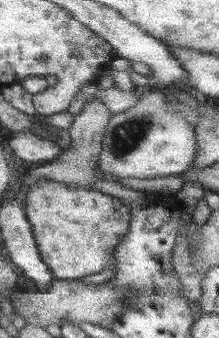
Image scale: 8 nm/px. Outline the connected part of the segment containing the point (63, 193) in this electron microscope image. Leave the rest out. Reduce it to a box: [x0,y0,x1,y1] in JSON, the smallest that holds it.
[26,180,131,280]

